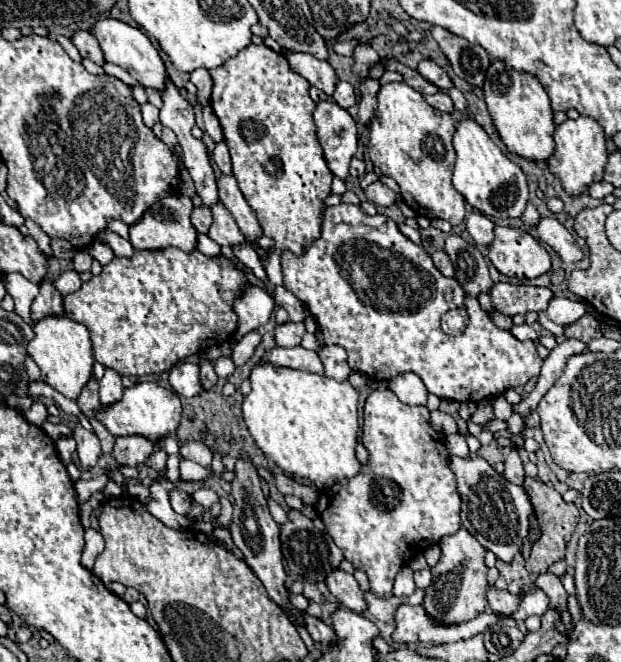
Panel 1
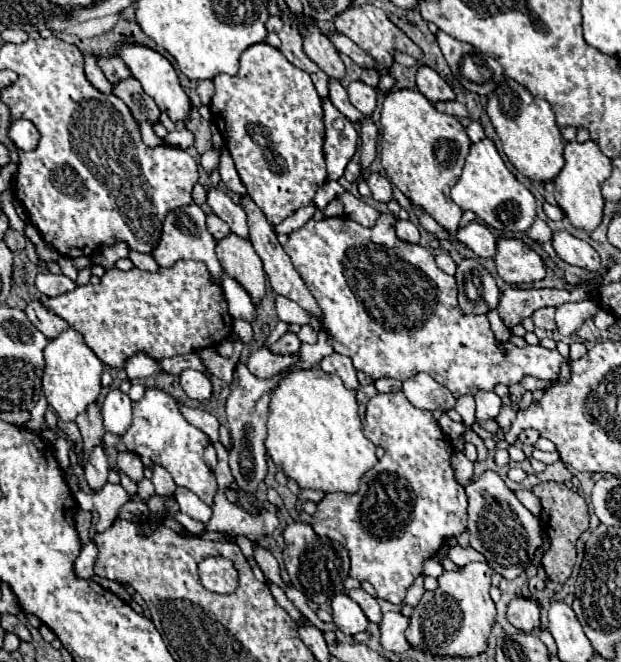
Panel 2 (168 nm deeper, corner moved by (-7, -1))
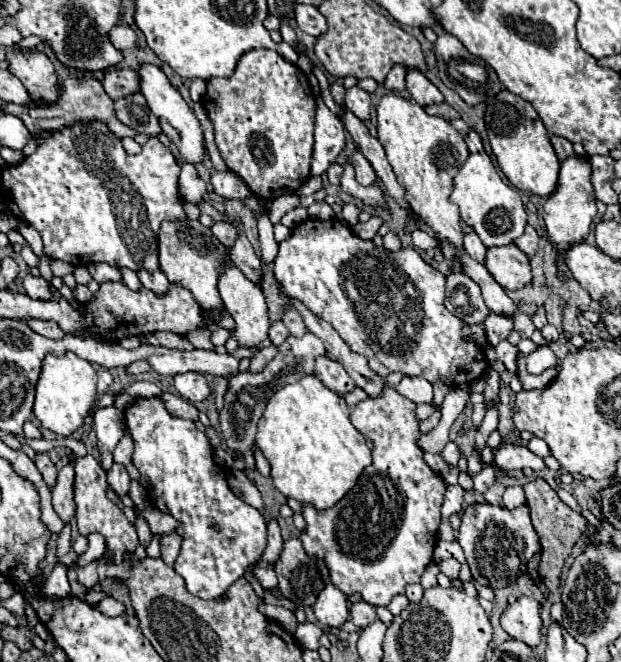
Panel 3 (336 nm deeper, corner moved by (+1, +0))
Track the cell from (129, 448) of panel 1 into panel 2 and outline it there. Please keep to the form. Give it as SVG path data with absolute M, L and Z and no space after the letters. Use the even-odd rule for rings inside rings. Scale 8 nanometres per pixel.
M120 451L118 453L118 467L132 479L132 481L140 481L144 477L144 465L140 461L140 457L136 453L130 451Z

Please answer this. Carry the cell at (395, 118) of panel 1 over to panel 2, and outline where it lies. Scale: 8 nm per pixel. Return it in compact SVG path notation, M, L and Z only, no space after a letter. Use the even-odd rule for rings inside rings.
M416 89L390 91L382 103L380 161L388 179L424 213L434 217L444 229L456 231L462 209L450 199L450 189L460 179L470 139L462 123L448 113L440 113Z

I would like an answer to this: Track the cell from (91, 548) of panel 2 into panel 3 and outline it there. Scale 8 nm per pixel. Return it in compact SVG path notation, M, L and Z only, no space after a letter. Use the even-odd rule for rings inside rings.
M56 566L50 574L50 578L46 578L44 586L40 588L40 594L44 598L66 598L70 594L70 584L68 584L68 576L66 576L66 568L64 566Z

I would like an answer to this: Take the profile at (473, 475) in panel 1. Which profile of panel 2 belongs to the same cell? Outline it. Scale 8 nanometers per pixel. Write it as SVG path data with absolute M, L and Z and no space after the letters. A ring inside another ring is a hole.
M490 469L484 471L478 479L466 483L466 495L470 545L486 557L488 565L492 565L496 573L506 579L516 579L526 569L526 565L534 557L534 551L542 543L538 519L518 501L514 491L506 487L498 473Z

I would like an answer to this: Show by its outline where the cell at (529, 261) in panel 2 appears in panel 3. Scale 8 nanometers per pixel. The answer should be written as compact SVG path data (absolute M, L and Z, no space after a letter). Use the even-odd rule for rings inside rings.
M516 244L488 248L486 268L494 276L494 280L506 290L518 290L530 284L532 270L528 256L516 248Z

